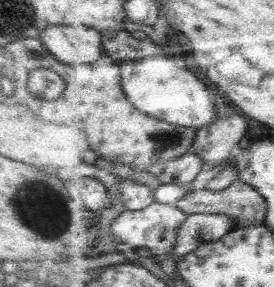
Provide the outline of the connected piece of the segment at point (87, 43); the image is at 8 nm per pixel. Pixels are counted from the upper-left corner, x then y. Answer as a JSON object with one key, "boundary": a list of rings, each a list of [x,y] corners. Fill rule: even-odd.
{"boundary":[[[86,25],[48,26],[40,34],[40,42],[56,59],[68,65],[94,63],[106,55],[102,51],[102,31]]]}

